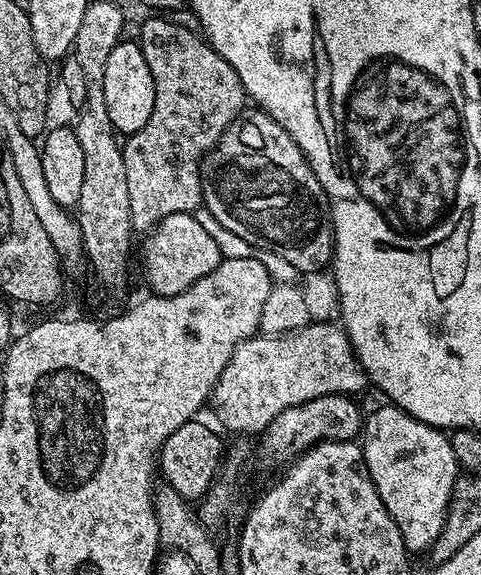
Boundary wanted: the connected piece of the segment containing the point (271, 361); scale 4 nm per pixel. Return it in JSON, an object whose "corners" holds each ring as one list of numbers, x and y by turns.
{"corners":[[310,321,309,325,302,330,295,330,291,334,278,334,276,336,254,336,248,338,247,341,239,343,235,348,235,352,231,356,231,360,227,360,227,368,223,368,223,372,218,376,217,383,213,385,211,395,211,407,217,413,217,418,229,430,234,430,237,436,249,436,245,434,254,434,260,436,264,434,266,428,271,424,271,420,275,420,275,416,279,416,279,412,283,412,287,408,295,408,295,404,303,404,307,400,315,400,319,396,327,396,328,394,348,394,350,396,358,396,365,390,365,386,370,385,370,380,365,374,365,370,361,367,361,362,357,358,357,354,353,351,353,345,349,342,349,338,340,325,332,326,329,322]]}

